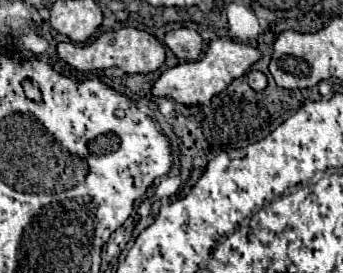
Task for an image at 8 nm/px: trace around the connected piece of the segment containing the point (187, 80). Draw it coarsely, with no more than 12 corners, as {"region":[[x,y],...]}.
{"region":[[216,38],[202,60],[162,72],[152,92],[204,104],[244,76],[260,50]]}

